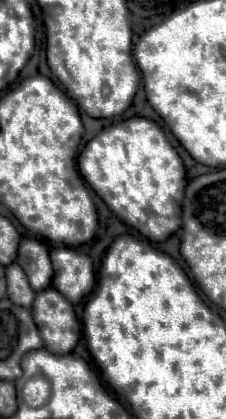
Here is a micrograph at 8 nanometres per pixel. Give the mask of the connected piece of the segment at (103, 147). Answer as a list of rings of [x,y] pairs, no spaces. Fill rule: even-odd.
[[[133,117],[103,129],[81,151],[79,171],[107,207],[147,239],[165,241],[181,227],[185,167],[157,123]]]

